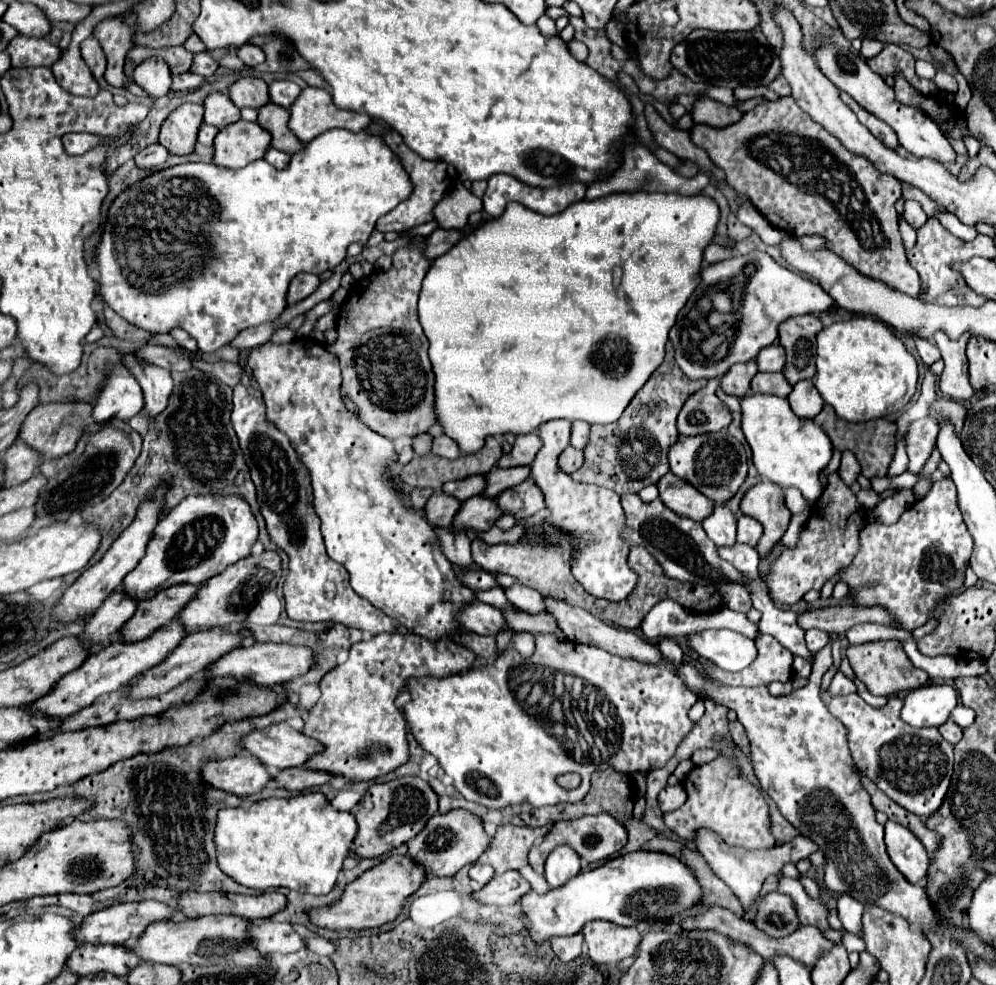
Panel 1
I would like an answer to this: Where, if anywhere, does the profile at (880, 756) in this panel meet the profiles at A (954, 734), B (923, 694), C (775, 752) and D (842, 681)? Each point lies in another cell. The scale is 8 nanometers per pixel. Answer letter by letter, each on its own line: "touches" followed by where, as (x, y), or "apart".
A: touches (943, 737)
B: touches (910, 724)
C: touches (846, 736)
D: touches (840, 695)

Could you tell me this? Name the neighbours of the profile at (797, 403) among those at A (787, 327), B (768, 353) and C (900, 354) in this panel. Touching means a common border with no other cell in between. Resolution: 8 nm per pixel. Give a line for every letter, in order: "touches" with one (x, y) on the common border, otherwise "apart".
A: touches (802, 380)
B: apart
C: touches (818, 391)

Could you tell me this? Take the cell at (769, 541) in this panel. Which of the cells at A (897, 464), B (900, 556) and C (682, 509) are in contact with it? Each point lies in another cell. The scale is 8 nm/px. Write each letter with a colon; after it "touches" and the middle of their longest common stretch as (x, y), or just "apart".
A: apart
B: apart
C: apart

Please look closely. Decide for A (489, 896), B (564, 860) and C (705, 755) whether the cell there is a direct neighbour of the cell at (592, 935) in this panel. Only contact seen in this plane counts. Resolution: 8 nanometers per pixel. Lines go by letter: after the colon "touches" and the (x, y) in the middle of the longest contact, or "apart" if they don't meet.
A: apart
B: apart
C: apart

